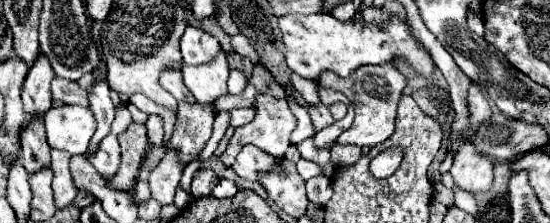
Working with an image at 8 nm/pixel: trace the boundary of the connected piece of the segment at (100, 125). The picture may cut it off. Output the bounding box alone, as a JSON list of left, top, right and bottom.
[88,78,114,152]

